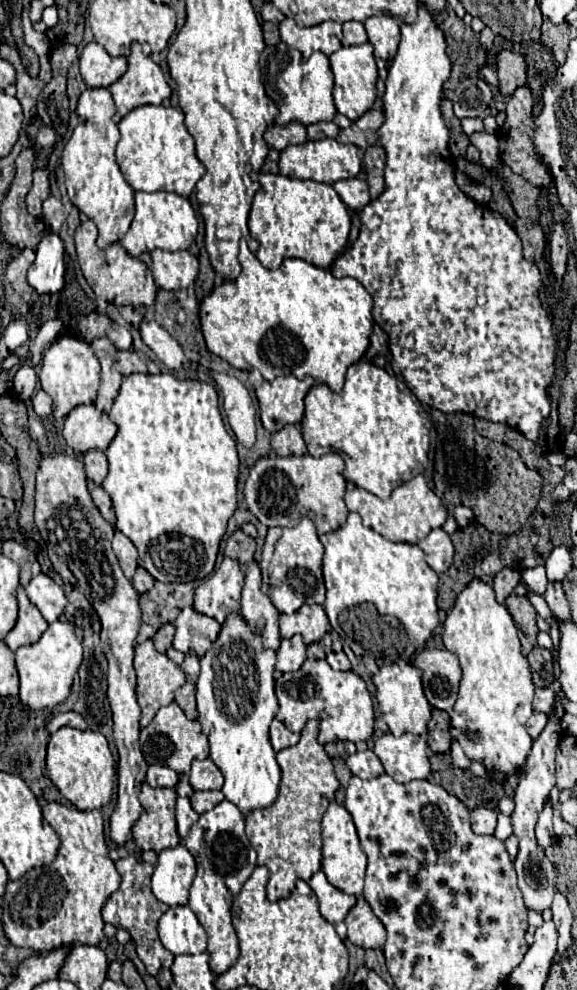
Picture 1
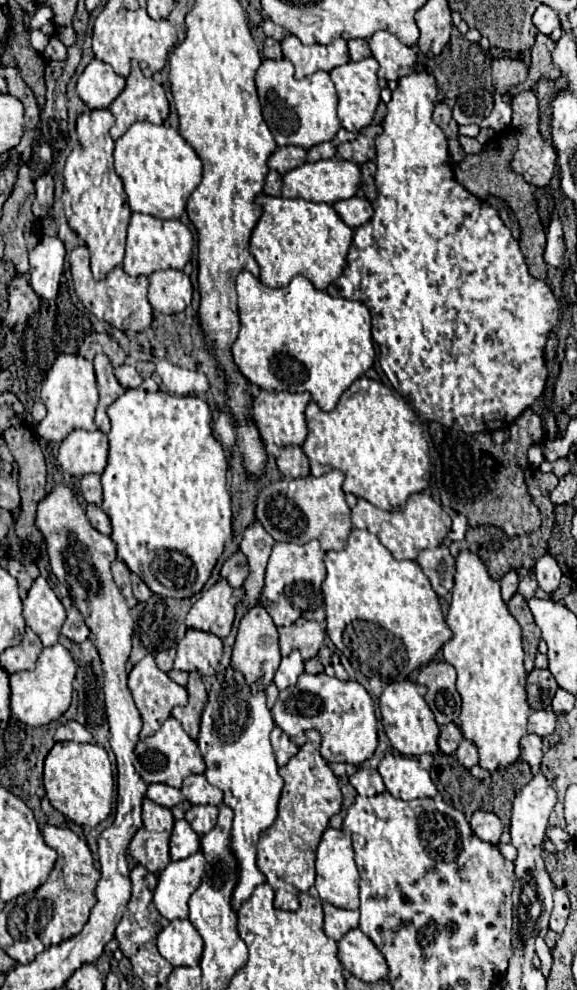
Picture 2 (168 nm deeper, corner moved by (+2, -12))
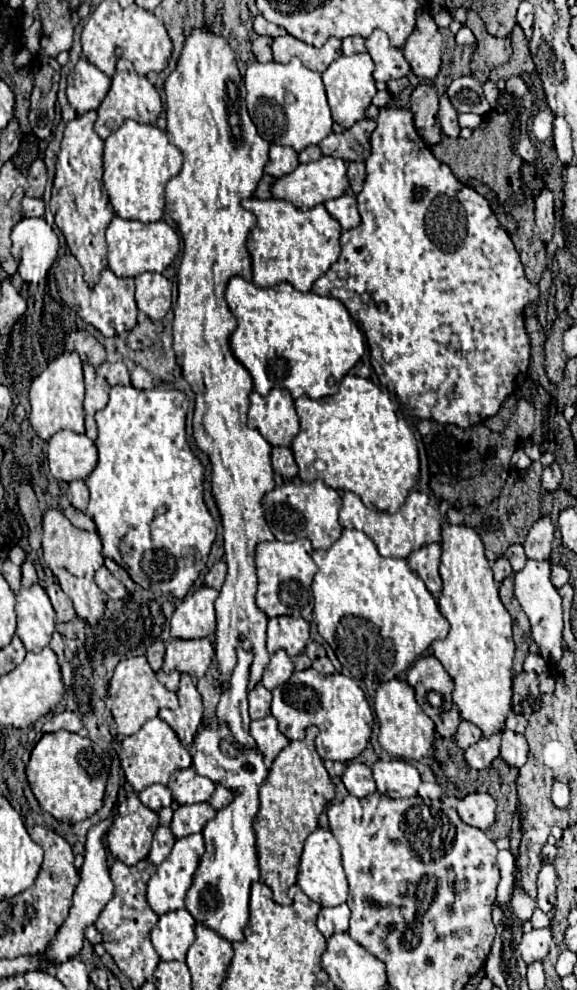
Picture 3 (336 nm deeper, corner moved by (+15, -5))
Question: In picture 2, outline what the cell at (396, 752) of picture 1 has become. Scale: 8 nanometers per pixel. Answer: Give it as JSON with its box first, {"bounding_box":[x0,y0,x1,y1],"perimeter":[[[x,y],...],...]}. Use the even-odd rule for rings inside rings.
{"bounding_box":[377,754,437,800],"perimeter":[[[387,754],[379,762],[377,770],[385,782],[387,792],[393,798],[415,800],[415,798],[433,798],[437,794],[437,788],[431,782],[429,772],[421,768],[419,760],[413,756]]]}

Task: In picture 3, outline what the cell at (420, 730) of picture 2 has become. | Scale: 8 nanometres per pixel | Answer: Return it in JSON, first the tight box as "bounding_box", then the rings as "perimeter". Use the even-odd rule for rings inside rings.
{"bounding_box":[374,679,434,761],"perimeter":[[[392,679],[382,683],[374,693],[374,711],[376,719],[380,723],[380,735],[378,741],[382,749],[392,755],[406,761],[420,761],[422,757],[432,755],[432,741],[434,741],[434,721],[424,715],[420,705],[416,703],[414,689],[406,681]]]}

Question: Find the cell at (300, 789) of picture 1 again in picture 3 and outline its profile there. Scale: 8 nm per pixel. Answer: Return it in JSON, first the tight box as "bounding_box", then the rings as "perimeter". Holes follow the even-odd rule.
{"bounding_box":[252,727,334,905],"perimeter":[[[308,727],[304,739],[290,741],[290,745],[278,753],[260,787],[260,811],[252,823],[258,847],[260,881],[272,889],[274,901],[280,905],[292,903],[286,893],[296,883],[304,841],[318,827],[318,815],[334,799],[334,785],[314,747],[316,735],[318,729]]]}

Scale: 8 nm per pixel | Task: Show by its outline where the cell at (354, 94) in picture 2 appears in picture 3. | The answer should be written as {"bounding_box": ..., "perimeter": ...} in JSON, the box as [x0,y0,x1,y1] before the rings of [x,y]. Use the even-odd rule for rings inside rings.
{"bounding_box":[322,53,376,129],"perimeter":[[[354,53],[348,57],[342,55],[334,63],[330,63],[330,67],[322,73],[326,95],[328,95],[328,105],[332,109],[332,117],[338,125],[348,129],[364,117],[364,111],[376,93],[372,71],[374,71],[374,61],[370,59],[370,55],[368,53]]]}

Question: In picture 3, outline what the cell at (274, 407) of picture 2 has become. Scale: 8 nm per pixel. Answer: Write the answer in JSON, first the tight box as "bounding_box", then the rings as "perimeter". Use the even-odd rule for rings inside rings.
{"bounding_box":[248,389,300,447],"perimeter":[[[272,389],[268,395],[250,393],[248,427],[262,433],[270,445],[290,447],[298,433],[300,421],[294,409],[294,399],[288,389]]]}

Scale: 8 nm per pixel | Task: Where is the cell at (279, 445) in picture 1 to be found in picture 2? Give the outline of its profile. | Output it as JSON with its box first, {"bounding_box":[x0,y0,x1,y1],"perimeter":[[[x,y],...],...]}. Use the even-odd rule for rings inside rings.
{"bounding_box":[277,446,309,478],"perimeter":[[[299,446],[281,448],[281,454],[277,458],[277,466],[287,478],[301,478],[301,476],[309,474],[309,460]]]}

